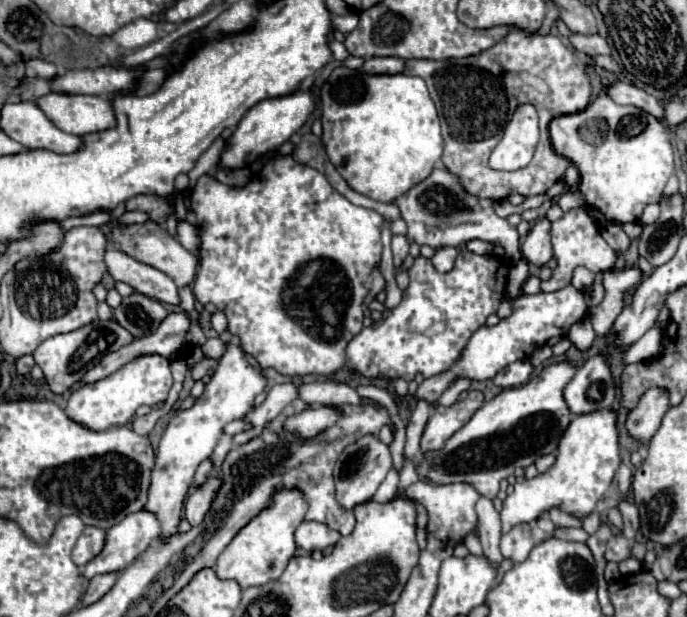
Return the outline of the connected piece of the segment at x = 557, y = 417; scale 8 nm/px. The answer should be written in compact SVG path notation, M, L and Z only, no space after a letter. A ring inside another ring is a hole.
M570 364L566 368L544 368L528 384L500 392L494 400L486 402L466 426L448 438L442 450L426 452L416 460L420 480L434 486L466 482L482 496L494 500L502 478L508 478L520 466L526 468L534 464L534 460L544 454L556 452L558 440L572 420L562 390L574 372L576 368Z

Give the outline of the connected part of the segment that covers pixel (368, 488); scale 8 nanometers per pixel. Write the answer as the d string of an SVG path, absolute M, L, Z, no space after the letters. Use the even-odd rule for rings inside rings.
M362 436L354 444L346 446L334 466L334 482L336 482L336 500L344 510L354 510L358 504L370 500L388 470L392 468L390 448L382 444L376 436Z

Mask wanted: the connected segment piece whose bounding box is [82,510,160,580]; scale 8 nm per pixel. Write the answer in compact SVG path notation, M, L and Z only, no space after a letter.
M140 510L134 514L128 514L122 522L118 522L118 526L112 526L106 532L106 546L102 548L102 554L98 554L98 558L92 558L86 566L82 576L92 580L96 574L106 574L106 572L118 572L124 570L126 566L130 566L156 538L160 536L160 524L154 518L154 514Z

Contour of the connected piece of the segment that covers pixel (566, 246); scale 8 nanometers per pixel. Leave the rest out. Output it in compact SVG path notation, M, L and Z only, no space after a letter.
M582 208L568 210L560 220L552 222L551 241L554 241L554 258L556 258L558 266L554 268L552 278L550 278L550 280L544 280L544 282L540 284L542 292L554 292L554 290L560 290L562 286L566 286L566 284L572 280L572 270L574 270L576 266L586 266L586 268L592 270L592 272L614 270L614 266L616 266L618 252L612 250L612 248L606 244L606 240L604 240L602 234L598 232L598 228L594 226L594 222L590 220L590 216L588 216Z

